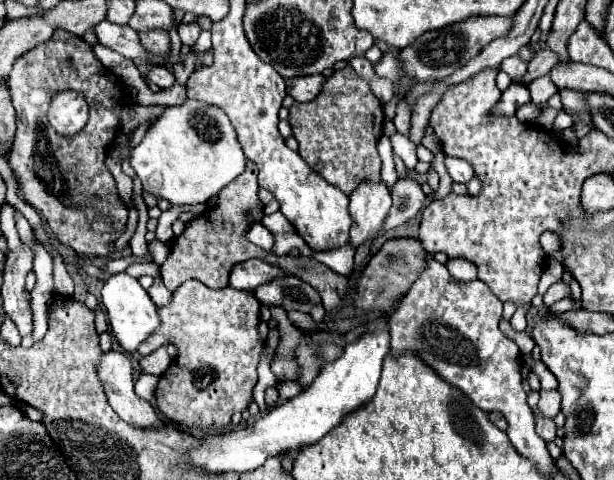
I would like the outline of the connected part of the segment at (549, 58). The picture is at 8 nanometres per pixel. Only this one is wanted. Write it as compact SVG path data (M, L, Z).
M542 48L542 50L538 50L538 52L536 52L536 56L530 60L526 76L522 76L520 80L514 80L514 82L520 82L520 84L528 86L534 78L548 74L556 64L558 64L556 54L554 54L550 48Z

